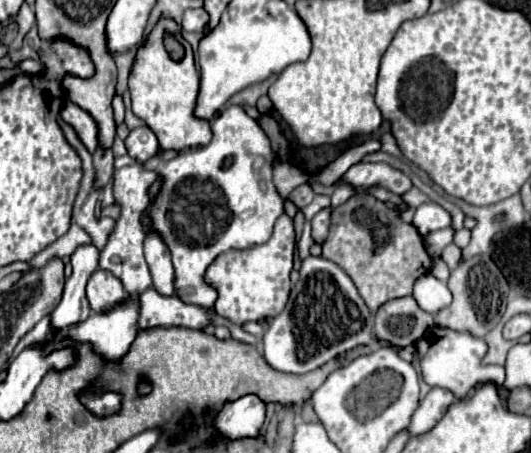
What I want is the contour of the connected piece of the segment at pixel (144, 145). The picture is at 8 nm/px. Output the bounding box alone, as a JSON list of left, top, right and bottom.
[127,127,159,163]

